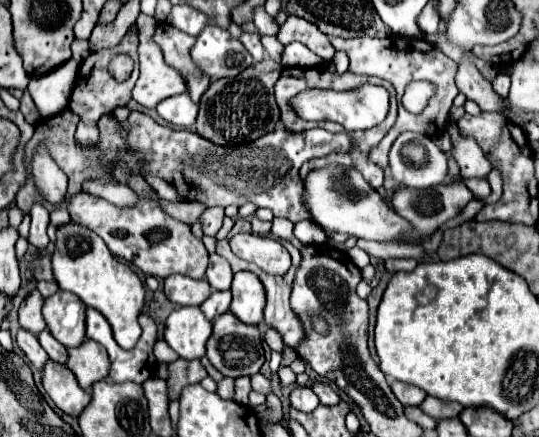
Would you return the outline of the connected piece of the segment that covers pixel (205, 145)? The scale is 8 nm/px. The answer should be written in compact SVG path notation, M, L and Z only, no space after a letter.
M64 109L56 117L40 121L36 125L36 133L30 141L42 141L56 161L56 165L68 177L68 197L82 189L84 179L110 177L118 183L126 183L126 169L142 173L148 171L170 185L188 201L200 201L206 207L228 207L228 205L244 205L248 201L258 207L268 207L274 217L284 217L288 221L311 219L304 205L304 187L298 177L298 169L318 157L328 157L330 153L350 153L354 149L354 141L350 135L336 135L321 128L313 128L302 133L274 131L266 137L252 141L248 145L238 147L220 147L204 137L198 137L194 131L186 129L170 129L166 125L158 125L152 117L132 111L126 123L128 129L128 147L126 139L120 137L114 115L106 115L98 121L100 129L100 147L96 151L80 151L74 143L74 131L80 117L70 109Z

